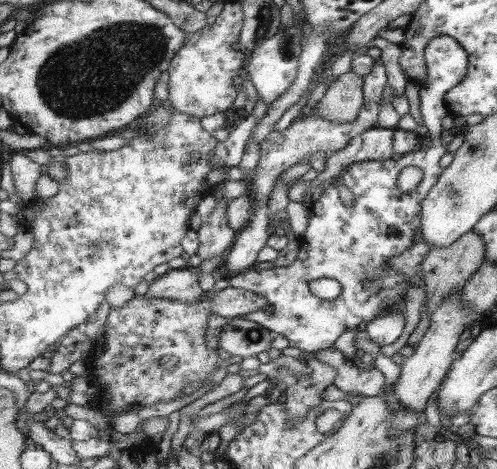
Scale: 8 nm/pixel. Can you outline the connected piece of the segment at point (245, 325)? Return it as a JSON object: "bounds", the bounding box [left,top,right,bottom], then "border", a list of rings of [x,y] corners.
{"bounds":[219,317,276,358],"border":[[[229,317],[228,323],[220,330],[219,348],[232,356],[250,358],[272,348],[276,334],[262,325],[242,317]]]}

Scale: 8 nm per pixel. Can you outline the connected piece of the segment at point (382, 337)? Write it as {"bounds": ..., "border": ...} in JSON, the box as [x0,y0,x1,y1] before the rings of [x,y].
{"bounds":[366,310,405,346],"border":[[[384,310],[366,325],[367,337],[374,340],[378,346],[394,344],[404,330],[404,317],[405,312],[402,310]]]}

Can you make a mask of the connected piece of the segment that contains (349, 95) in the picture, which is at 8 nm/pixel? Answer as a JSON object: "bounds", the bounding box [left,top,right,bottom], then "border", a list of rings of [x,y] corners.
{"bounds":[315,72,364,122],"border":[[[346,72],[330,83],[324,96],[315,105],[316,113],[329,122],[351,122],[364,105],[363,78]]]}

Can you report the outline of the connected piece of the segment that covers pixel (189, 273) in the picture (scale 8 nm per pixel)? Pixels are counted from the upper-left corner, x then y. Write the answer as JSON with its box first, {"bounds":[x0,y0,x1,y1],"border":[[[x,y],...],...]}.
{"bounds":[146,267,205,304],"border":[[[186,267],[179,270],[170,269],[163,276],[159,276],[148,287],[146,298],[170,298],[196,304],[205,294],[199,285],[197,269]]]}

